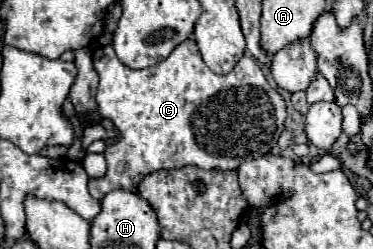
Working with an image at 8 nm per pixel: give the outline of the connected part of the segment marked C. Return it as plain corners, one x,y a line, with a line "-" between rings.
189,38
181,42
165,60
143,70
125,68
117,60
111,46
99,46
93,52
93,66
99,74
99,114
101,118
111,118
121,134
119,140
103,152
107,160
107,174
101,180
89,182
89,194
97,200
117,188
137,192
139,180
157,170
173,170
187,164
195,164
205,170
235,170
243,160
269,154
283,132
283,122
287,116
285,100
267,84
261,66
251,56
243,56
229,74
219,76
205,66
195,40

